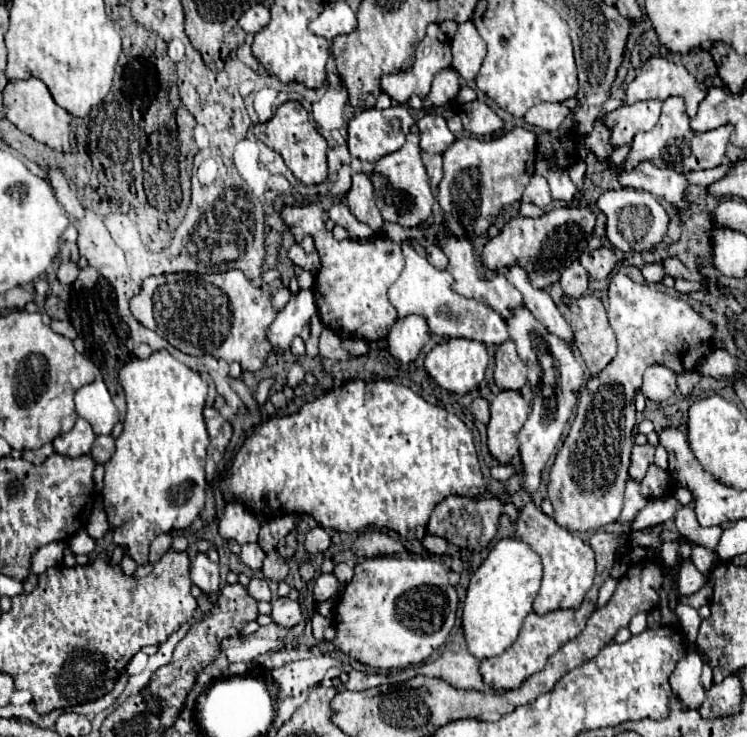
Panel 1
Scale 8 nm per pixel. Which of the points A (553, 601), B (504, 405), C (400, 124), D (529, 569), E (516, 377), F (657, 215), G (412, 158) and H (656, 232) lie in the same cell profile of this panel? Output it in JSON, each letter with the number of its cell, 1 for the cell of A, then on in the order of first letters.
{"A":1,"B":2,"C":3,"D":4,"E":5,"F":6,"G":7,"H":6}

